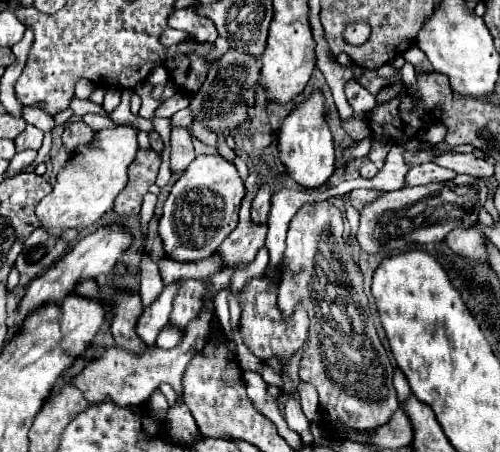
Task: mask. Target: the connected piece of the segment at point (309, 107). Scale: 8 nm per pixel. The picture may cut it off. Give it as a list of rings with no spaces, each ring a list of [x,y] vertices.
[[[320,93],[310,95],[284,119],[278,133],[278,151],[288,177],[306,189],[322,187],[334,173],[334,139],[324,119],[324,103]]]

